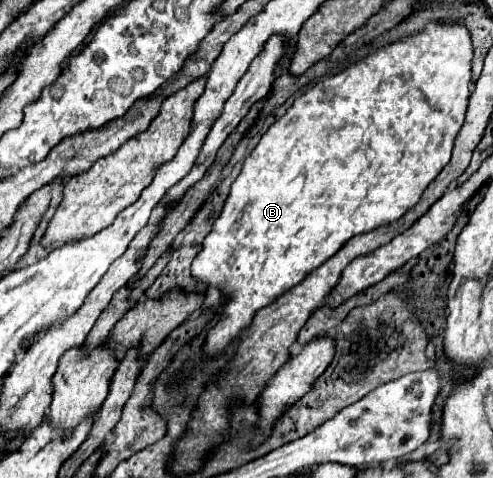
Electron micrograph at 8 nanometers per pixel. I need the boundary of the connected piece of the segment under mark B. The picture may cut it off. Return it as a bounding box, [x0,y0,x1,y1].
[191,24,473,358]

